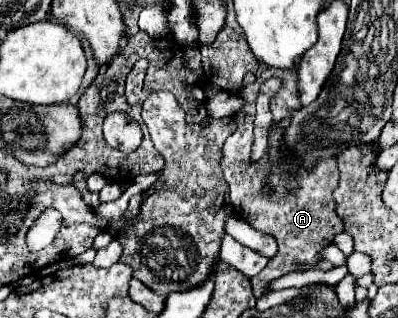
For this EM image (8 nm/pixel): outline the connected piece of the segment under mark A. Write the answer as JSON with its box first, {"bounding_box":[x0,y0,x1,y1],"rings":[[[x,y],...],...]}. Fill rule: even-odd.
{"bounding_box":[223,68,343,298],"rings":[[[267,68],[257,80],[255,84],[247,86],[243,90],[243,98],[247,100],[247,106],[235,114],[235,122],[237,122],[237,130],[233,132],[233,136],[227,138],[225,146],[223,146],[223,176],[229,184],[229,200],[233,204],[233,208],[247,218],[247,222],[251,222],[251,226],[255,226],[261,232],[271,234],[277,244],[279,250],[273,258],[269,258],[269,264],[265,266],[265,270],[261,274],[257,274],[255,278],[251,278],[253,284],[253,294],[255,298],[261,298],[269,284],[289,272],[295,272],[299,264],[317,264],[321,262],[319,252],[323,248],[327,248],[329,244],[333,244],[333,238],[337,234],[343,232],[343,220],[337,216],[335,212],[335,200],[333,200],[333,192],[339,186],[339,170],[337,170],[337,160],[335,158],[323,158],[319,160],[315,166],[311,168],[303,168],[301,172],[291,174],[289,170],[283,170],[283,166],[273,166],[271,160],[267,160],[267,156],[263,156],[259,162],[251,162],[251,144],[253,144],[253,104],[259,92],[259,86],[271,78],[277,76],[283,80],[283,86],[279,90],[279,94],[271,100],[271,112],[273,118],[277,122],[287,124],[289,122],[289,112],[291,110],[299,110],[299,94],[297,94],[297,74],[291,70],[271,70]],[[269,188],[271,194],[263,194],[263,190]]]}

